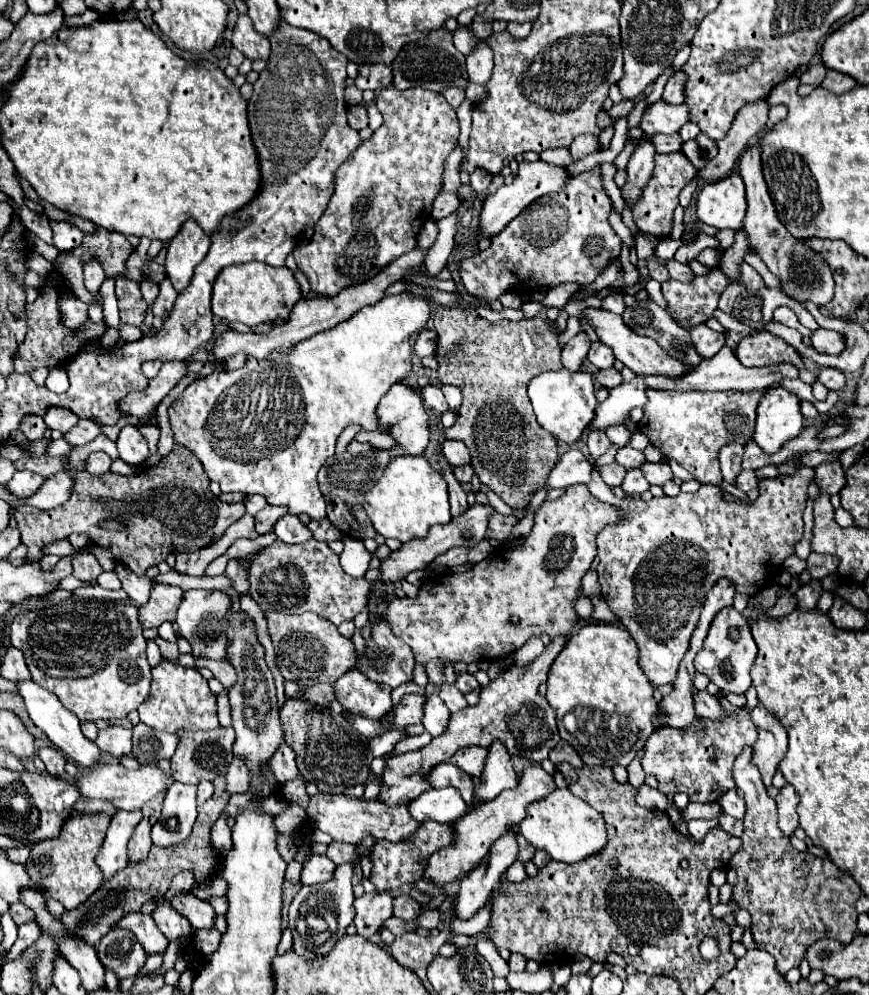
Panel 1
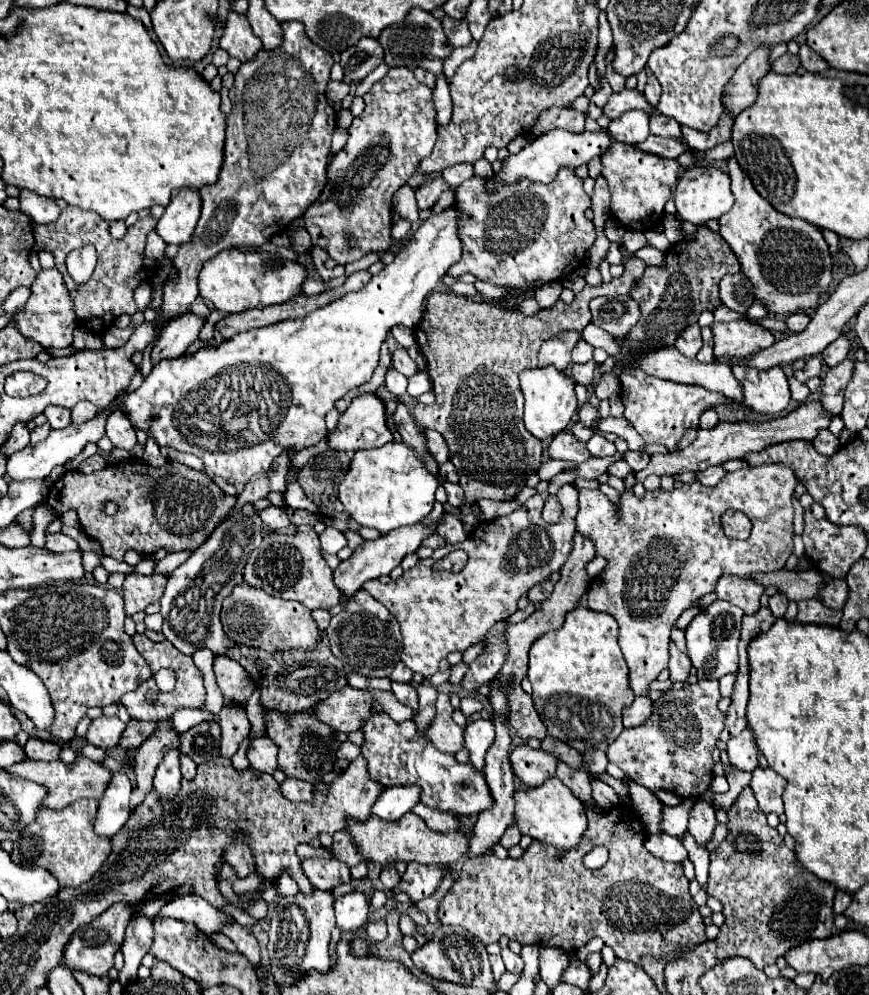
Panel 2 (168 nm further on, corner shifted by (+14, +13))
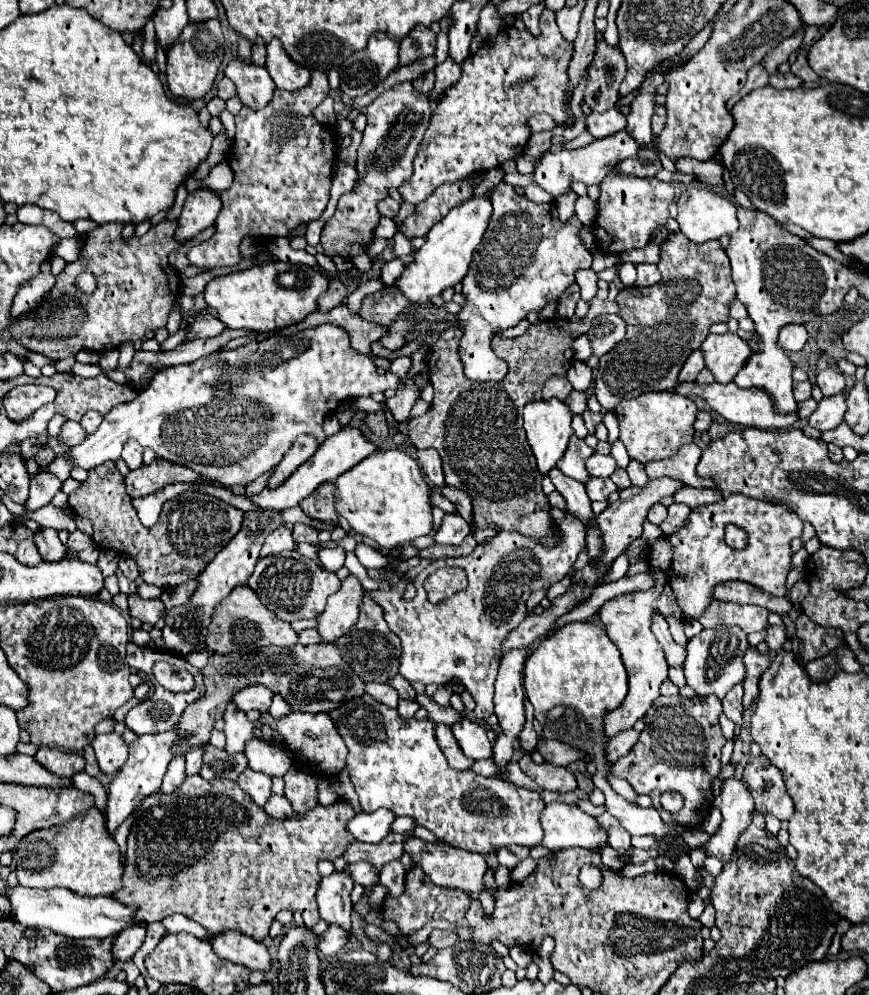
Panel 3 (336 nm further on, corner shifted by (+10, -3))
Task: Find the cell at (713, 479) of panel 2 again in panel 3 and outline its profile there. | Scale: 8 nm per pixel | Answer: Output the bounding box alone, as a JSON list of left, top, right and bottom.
[674,486,724,508]

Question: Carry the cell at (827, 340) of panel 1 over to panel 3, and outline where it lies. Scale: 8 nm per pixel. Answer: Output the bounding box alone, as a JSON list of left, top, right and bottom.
[778,324,808,350]

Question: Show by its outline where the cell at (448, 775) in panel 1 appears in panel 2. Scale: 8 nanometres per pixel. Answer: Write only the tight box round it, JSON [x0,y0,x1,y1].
[360,712,492,816]

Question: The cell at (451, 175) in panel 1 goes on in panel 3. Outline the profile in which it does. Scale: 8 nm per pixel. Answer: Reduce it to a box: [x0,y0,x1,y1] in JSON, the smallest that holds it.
[434,16,450,64]

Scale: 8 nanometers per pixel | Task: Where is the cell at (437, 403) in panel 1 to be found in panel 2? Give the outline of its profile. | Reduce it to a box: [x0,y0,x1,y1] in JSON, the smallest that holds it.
[392,346,418,378]

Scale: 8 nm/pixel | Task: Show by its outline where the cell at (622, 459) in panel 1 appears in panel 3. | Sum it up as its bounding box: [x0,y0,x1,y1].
[586,452,616,478]

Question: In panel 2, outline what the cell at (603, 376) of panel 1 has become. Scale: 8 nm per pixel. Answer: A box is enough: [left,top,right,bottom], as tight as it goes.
[572,362,596,386]

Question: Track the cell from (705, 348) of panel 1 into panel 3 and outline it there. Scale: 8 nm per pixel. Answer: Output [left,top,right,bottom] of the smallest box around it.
[680,350,704,382]

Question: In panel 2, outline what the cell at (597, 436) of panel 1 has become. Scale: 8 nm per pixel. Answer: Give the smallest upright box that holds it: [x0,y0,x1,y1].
[578,404,600,428]

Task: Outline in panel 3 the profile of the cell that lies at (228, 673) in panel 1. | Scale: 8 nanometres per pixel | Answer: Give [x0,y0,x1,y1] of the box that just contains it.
[230,686,272,712]

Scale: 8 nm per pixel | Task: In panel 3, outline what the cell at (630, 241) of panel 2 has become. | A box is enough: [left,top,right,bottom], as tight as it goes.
[618,262,636,286]

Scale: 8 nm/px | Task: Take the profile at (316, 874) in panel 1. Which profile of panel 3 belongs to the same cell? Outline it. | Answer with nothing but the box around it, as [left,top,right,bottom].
[316,872,354,934]

